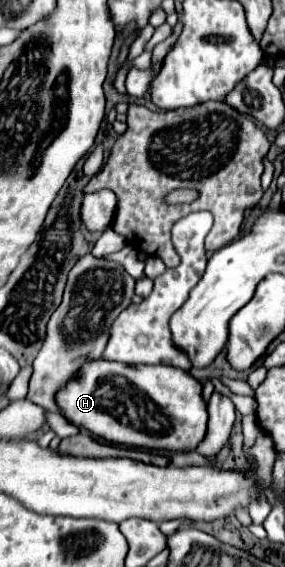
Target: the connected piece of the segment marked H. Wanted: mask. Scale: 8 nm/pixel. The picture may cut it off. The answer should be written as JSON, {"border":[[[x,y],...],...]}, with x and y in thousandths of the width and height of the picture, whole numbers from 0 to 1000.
{"border":[[[337,633],[330,640],[302,640],[260,661],[260,672],[211,683],[189,707],[204,711],[211,732],[253,750],[442,788],[660,795],[688,792],[723,767],[730,725],[709,707],[709,679],[625,647],[470,647]]]}

